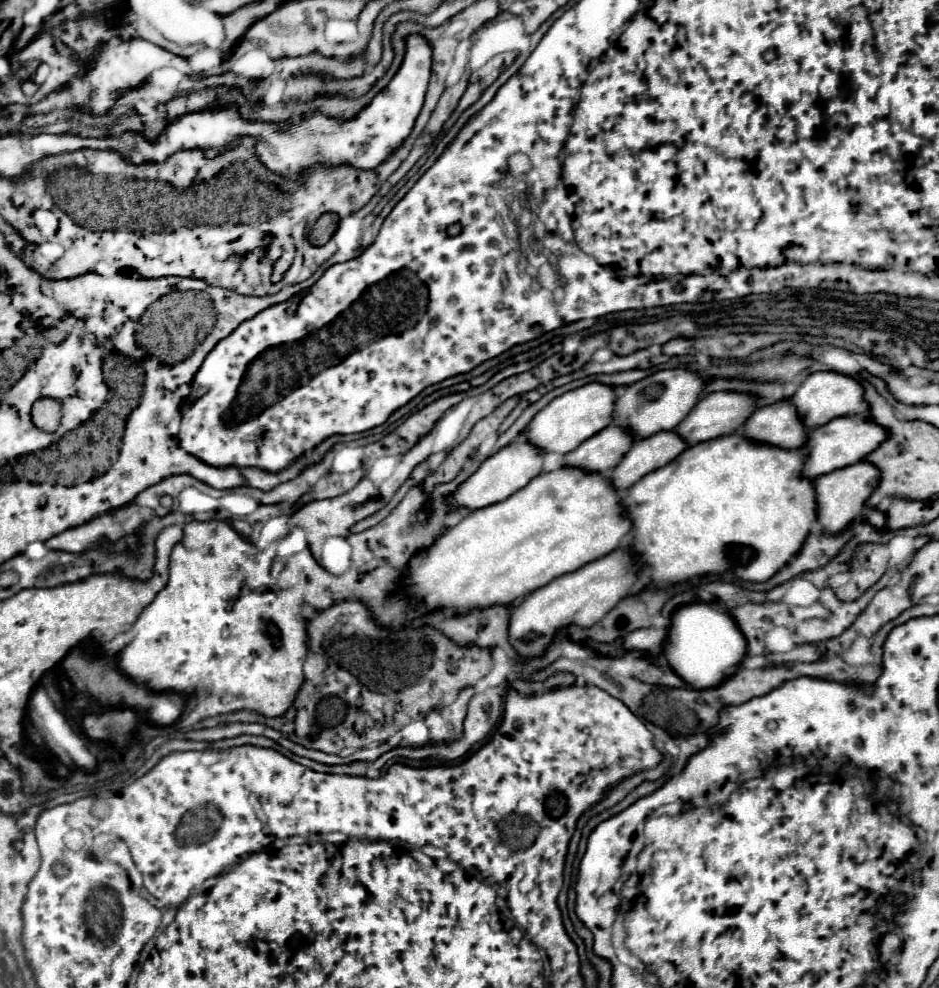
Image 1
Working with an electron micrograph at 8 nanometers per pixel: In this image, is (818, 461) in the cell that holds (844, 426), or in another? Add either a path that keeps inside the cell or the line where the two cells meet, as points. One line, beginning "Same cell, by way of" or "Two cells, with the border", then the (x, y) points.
Same cell, by way of (830, 444)

